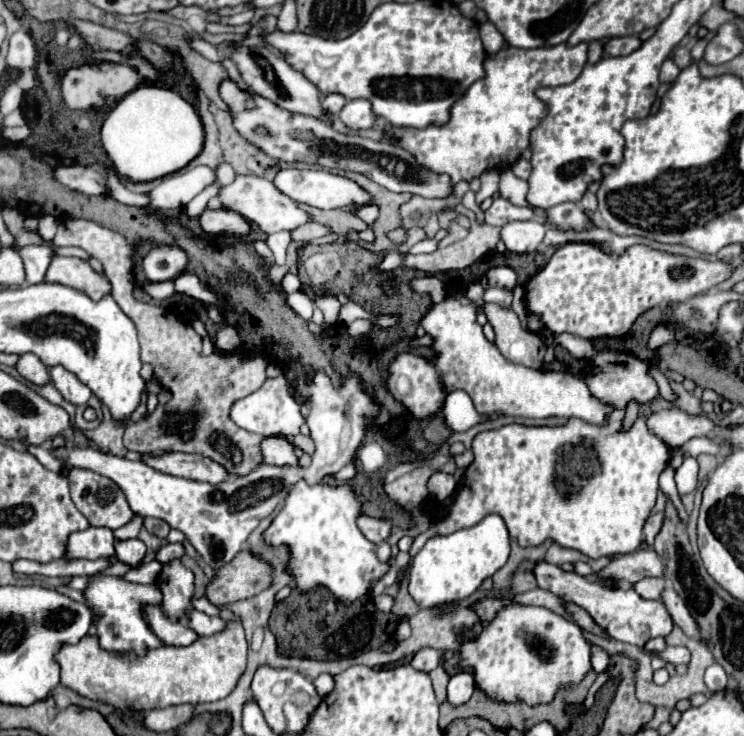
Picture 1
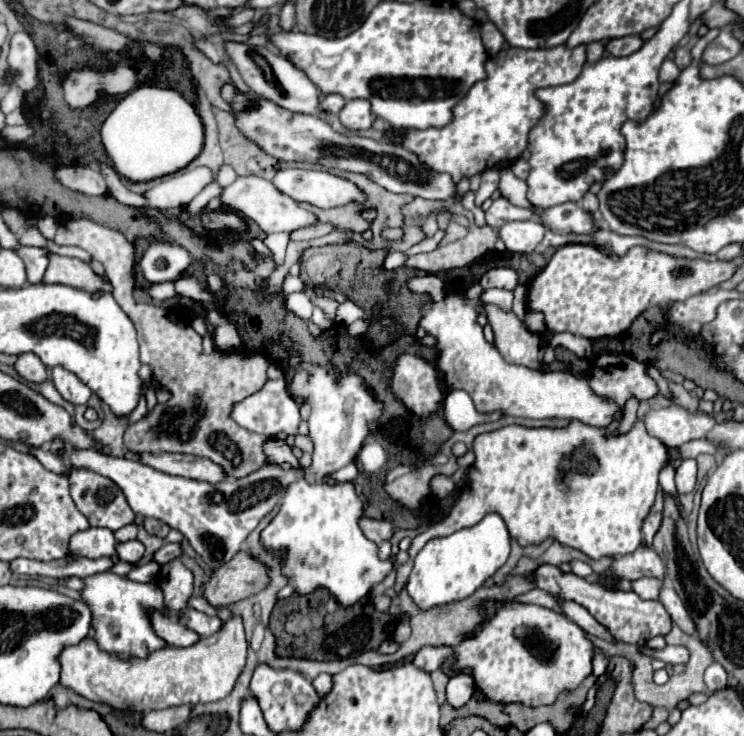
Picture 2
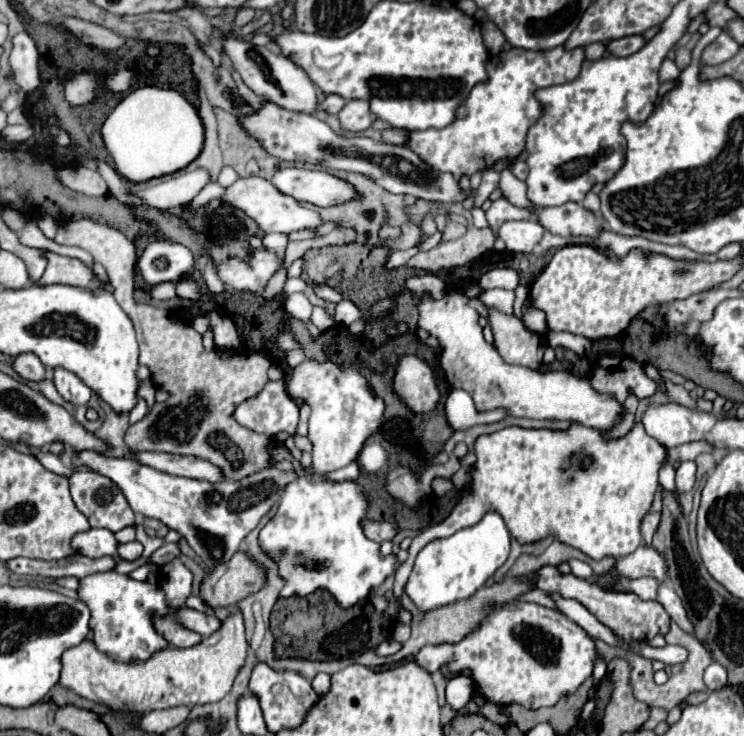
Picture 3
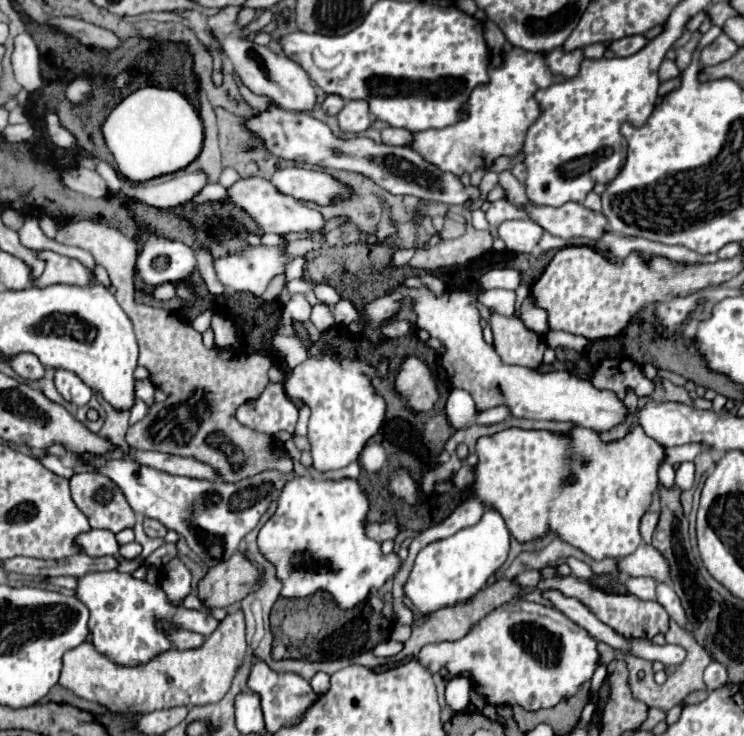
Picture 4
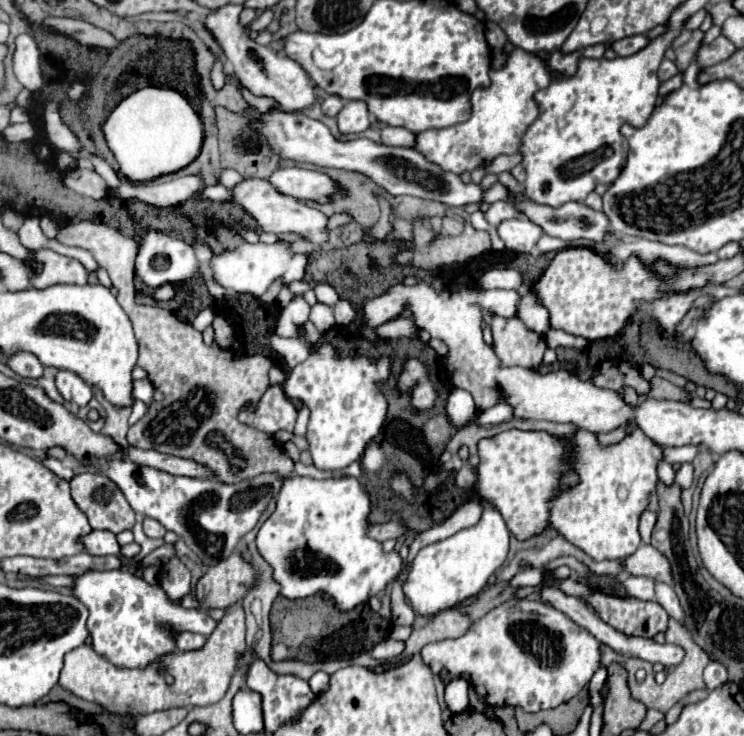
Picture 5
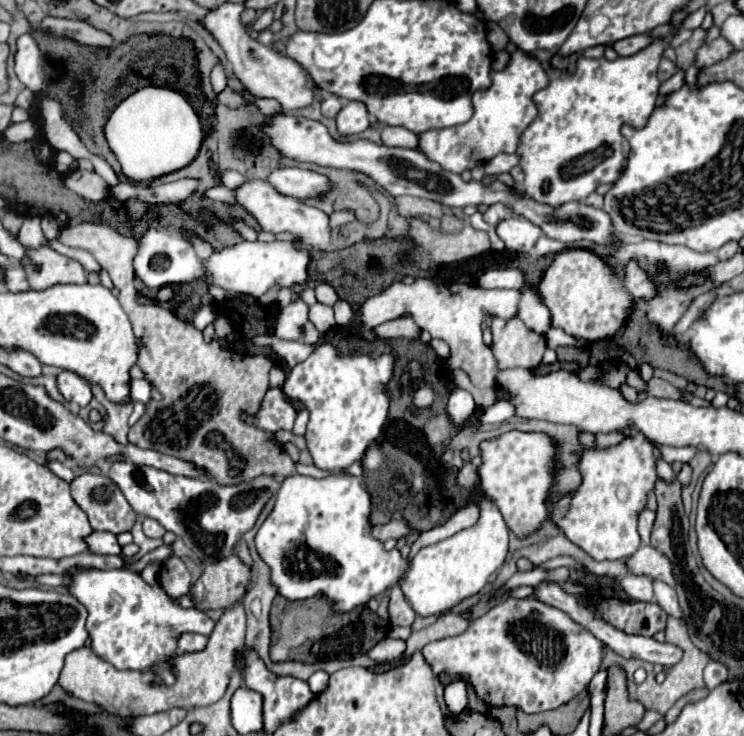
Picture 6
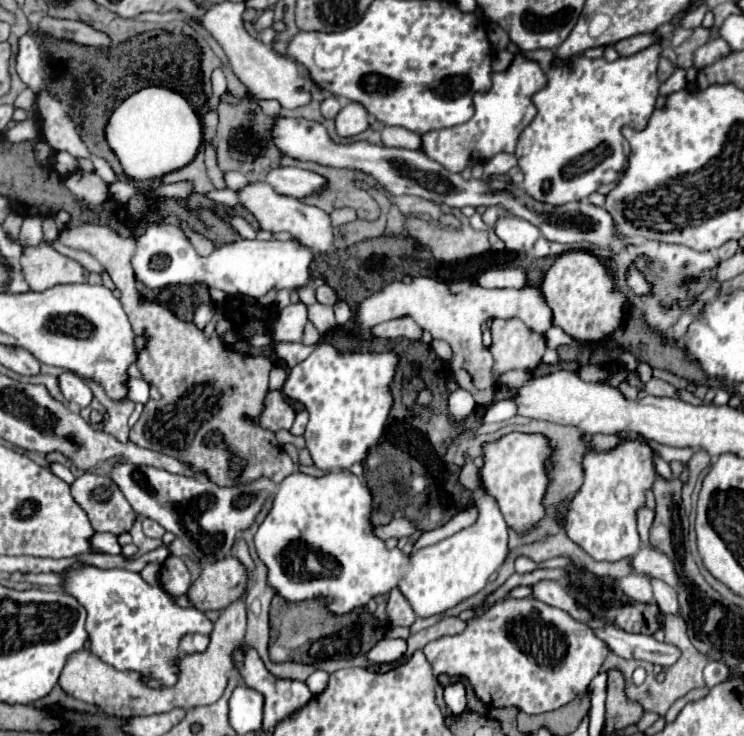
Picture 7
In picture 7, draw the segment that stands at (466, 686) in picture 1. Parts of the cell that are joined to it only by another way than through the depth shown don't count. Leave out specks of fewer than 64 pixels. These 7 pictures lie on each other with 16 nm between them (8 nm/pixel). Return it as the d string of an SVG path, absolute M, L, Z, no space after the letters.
M456 682L456 684L448 686L448 688L444 688L444 702L446 702L448 712L462 714L466 710L466 690L464 690L464 684Z

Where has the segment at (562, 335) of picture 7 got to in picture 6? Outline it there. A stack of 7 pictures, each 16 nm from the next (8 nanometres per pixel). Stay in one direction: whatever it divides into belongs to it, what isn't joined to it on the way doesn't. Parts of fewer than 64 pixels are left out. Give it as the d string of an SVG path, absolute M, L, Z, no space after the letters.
M550 328L544 334L544 338L546 338L546 344L562 344L562 346L584 346L586 344L584 340L578 340L560 328Z

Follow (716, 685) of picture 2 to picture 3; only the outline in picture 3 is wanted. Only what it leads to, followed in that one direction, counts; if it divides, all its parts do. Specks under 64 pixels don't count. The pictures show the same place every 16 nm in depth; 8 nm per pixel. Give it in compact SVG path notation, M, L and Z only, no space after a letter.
M712 662L706 672L704 672L704 682L708 686L708 690L716 690L716 688L724 688L726 684L726 668L722 664Z

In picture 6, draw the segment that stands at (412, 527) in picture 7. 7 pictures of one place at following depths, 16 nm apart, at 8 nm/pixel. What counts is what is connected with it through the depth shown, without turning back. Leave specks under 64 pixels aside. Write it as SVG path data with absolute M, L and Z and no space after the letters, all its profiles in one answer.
M394 518L384 526L374 526L372 528L372 536L380 538L380 540L388 540L388 538L402 538L412 534L414 528L404 520L404 518Z

